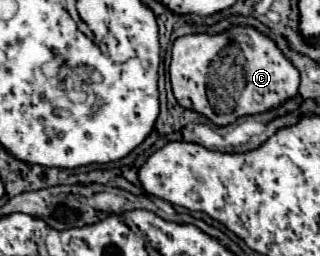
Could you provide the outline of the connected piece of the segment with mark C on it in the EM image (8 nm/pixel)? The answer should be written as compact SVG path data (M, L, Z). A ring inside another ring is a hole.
M235 26L231 36L183 36L173 44L169 78L179 106L193 110L223 128L241 116L265 114L299 94L299 72L275 42L253 28Z

